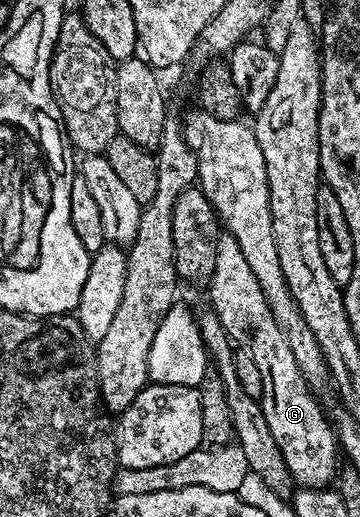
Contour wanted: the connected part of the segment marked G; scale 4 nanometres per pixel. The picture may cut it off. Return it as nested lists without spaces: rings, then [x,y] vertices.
[[[228,233],[220,234],[217,247],[217,265],[209,280],[210,287],[210,310],[214,311],[218,320],[221,321],[222,328],[225,329],[232,342],[240,350],[247,351],[259,368],[263,382],[263,391],[260,397],[262,412],[265,413],[277,447],[281,449],[292,480],[298,486],[311,488],[330,486],[336,480],[339,470],[339,462],[337,463],[337,457],[339,458],[338,439],[335,436],[334,428],[330,425],[330,418],[325,411],[322,411],[319,405],[320,400],[313,394],[308,382],[305,381],[305,377],[297,365],[297,360],[293,356],[293,350],[289,347],[287,335],[274,317],[253,271],[249,268],[249,264],[241,252],[239,243],[234,236]]]

